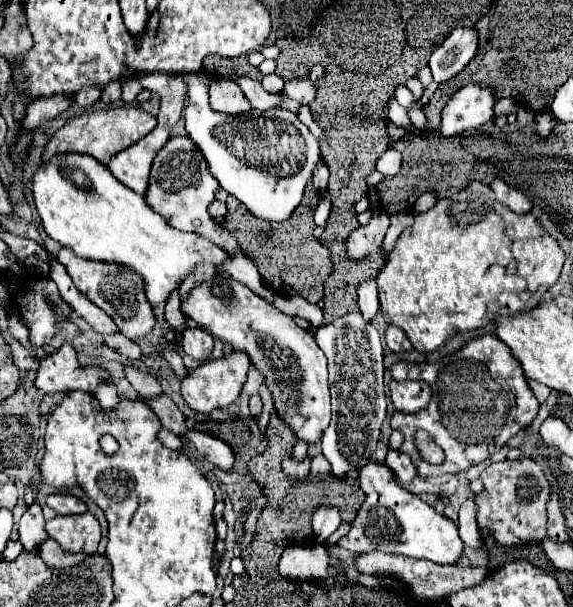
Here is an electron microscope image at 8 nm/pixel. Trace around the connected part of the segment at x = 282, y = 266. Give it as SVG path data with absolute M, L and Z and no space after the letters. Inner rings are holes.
M306 188L304 200L296 208L296 212L292 212L292 216L286 222L280 222L280 224L272 224L272 222L254 218L238 200L228 196L226 198L228 214L220 220L220 226L226 228L238 240L238 244L244 252L248 252L248 256L252 258L252 262L256 264L256 268L260 272L262 282L266 286L270 286L278 296L298 294L304 300L308 300L312 304L318 304L324 296L322 284L332 272L332 262L330 262L330 252L328 252L328 258L322 256L322 246L312 234L312 230L314 230L312 214L316 210L316 200L312 200L314 198L312 192L314 190L310 188L310 194L308 194L308 188ZM262 230L270 230L272 238L264 240L260 236Z

